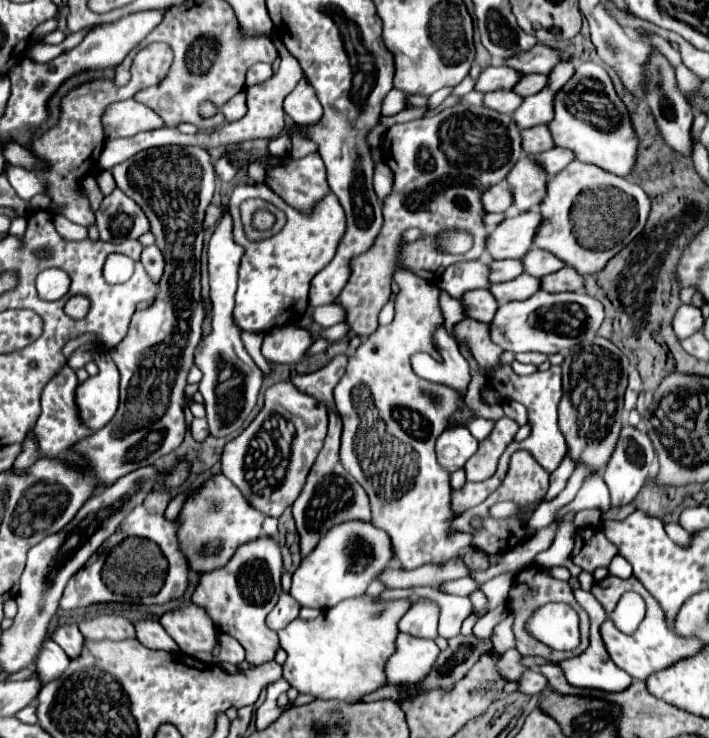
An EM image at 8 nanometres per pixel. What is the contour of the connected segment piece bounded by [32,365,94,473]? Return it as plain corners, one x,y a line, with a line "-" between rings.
66,365
46,387
42,393
42,415
38,417
38,423
34,425
32,433
38,441
38,449
40,449
40,457
48,457
48,459
60,459
62,463
74,467
76,471
90,471
90,461
74,451
76,443
80,443
82,439
90,437
94,431
90,427
86,427
80,419
80,411
76,405
76,387
78,387
78,379
76,373

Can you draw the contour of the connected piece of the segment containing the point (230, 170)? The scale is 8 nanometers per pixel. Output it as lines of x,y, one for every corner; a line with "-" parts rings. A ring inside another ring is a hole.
220,157
218,161
214,161
214,171
220,181
232,181
232,177
236,175
236,165
230,157

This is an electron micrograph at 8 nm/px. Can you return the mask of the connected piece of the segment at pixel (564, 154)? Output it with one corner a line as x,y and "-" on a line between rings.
558,147
558,149
550,149
550,151
544,151
542,155
536,155
538,161
542,163
542,167
548,171
548,175
556,175
558,171
562,171
568,163
574,161
574,153
572,151
566,151
564,147

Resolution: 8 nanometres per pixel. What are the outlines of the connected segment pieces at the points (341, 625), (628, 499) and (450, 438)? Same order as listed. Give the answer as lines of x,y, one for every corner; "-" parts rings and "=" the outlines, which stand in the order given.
360,595
340,601
314,621
294,619
278,633
280,647
288,653
284,679
300,693
316,695
316,699
342,699
356,703
362,695
380,689
386,681
384,665
396,651
398,621
410,609
408,599
378,601
=
630,425
622,427
618,445
616,445
616,449
606,465
606,471
604,471
604,481
610,489
610,505
612,507
622,507
622,505
628,505
636,499
636,495
640,493
640,489
642,489
650,469
652,469
652,463
654,463
652,441
=
466,425
452,427
444,431
436,441
436,457
438,463
454,473
466,465
466,461
478,453
478,441
470,435

